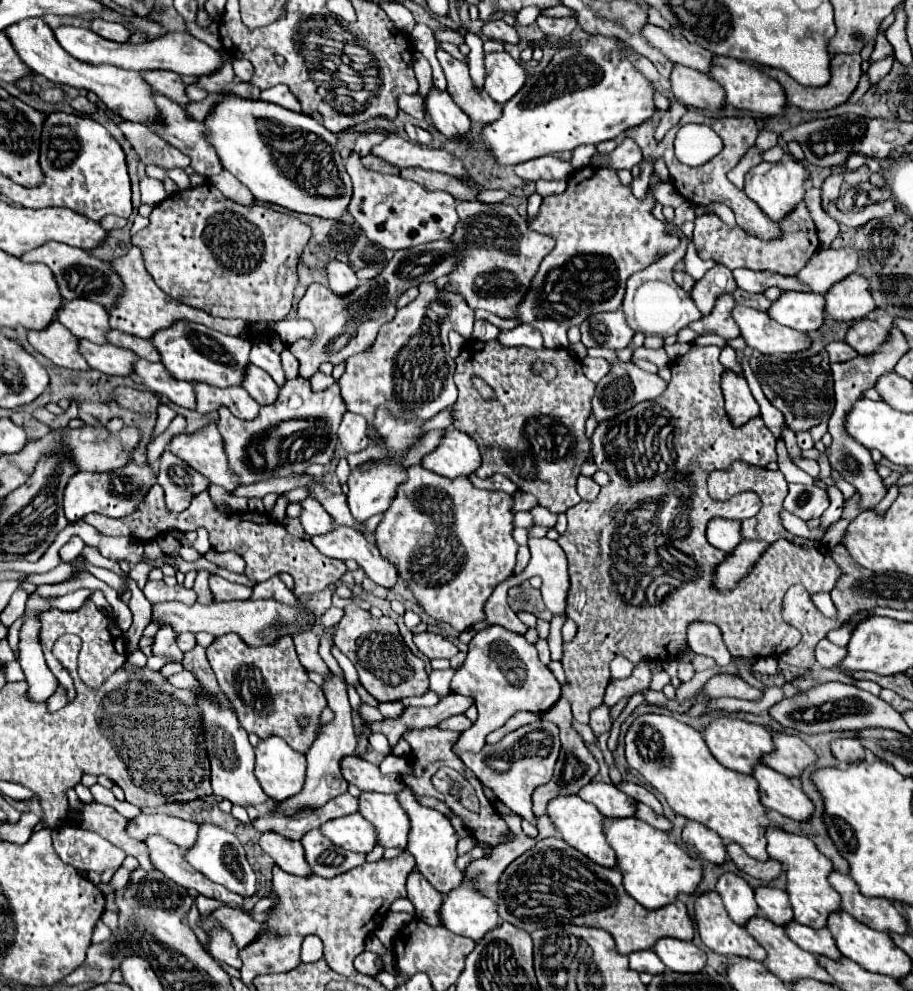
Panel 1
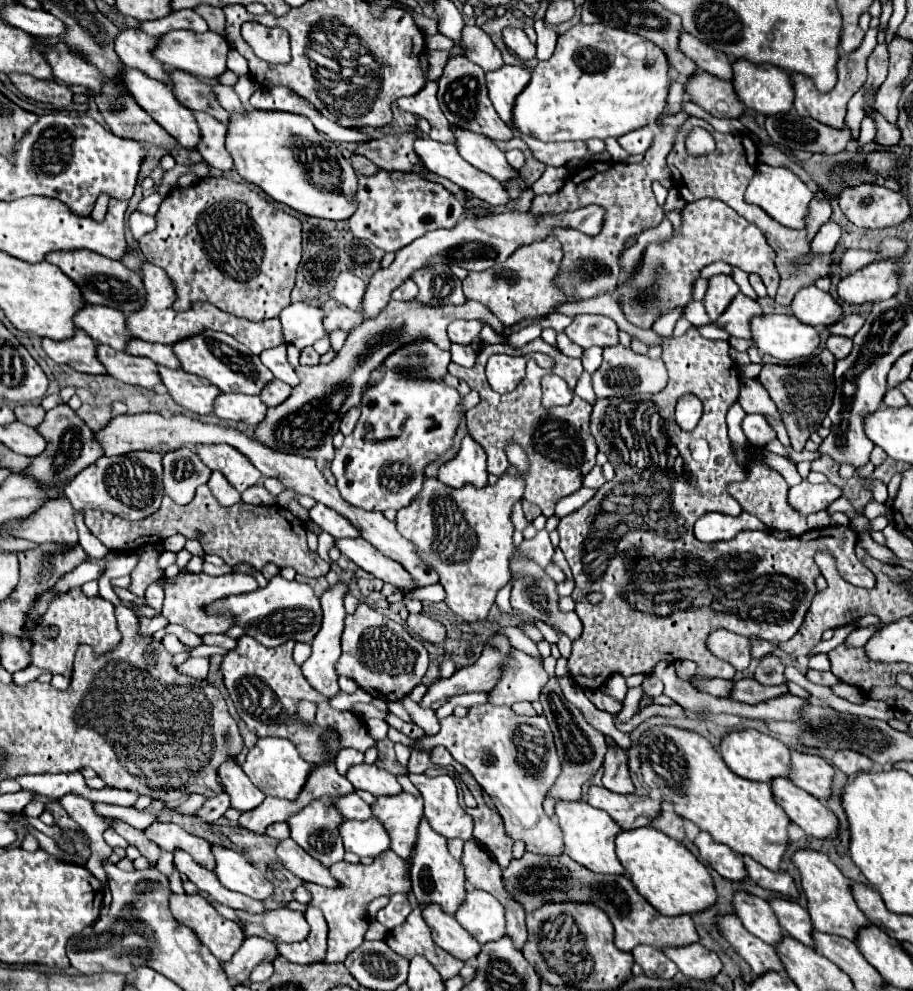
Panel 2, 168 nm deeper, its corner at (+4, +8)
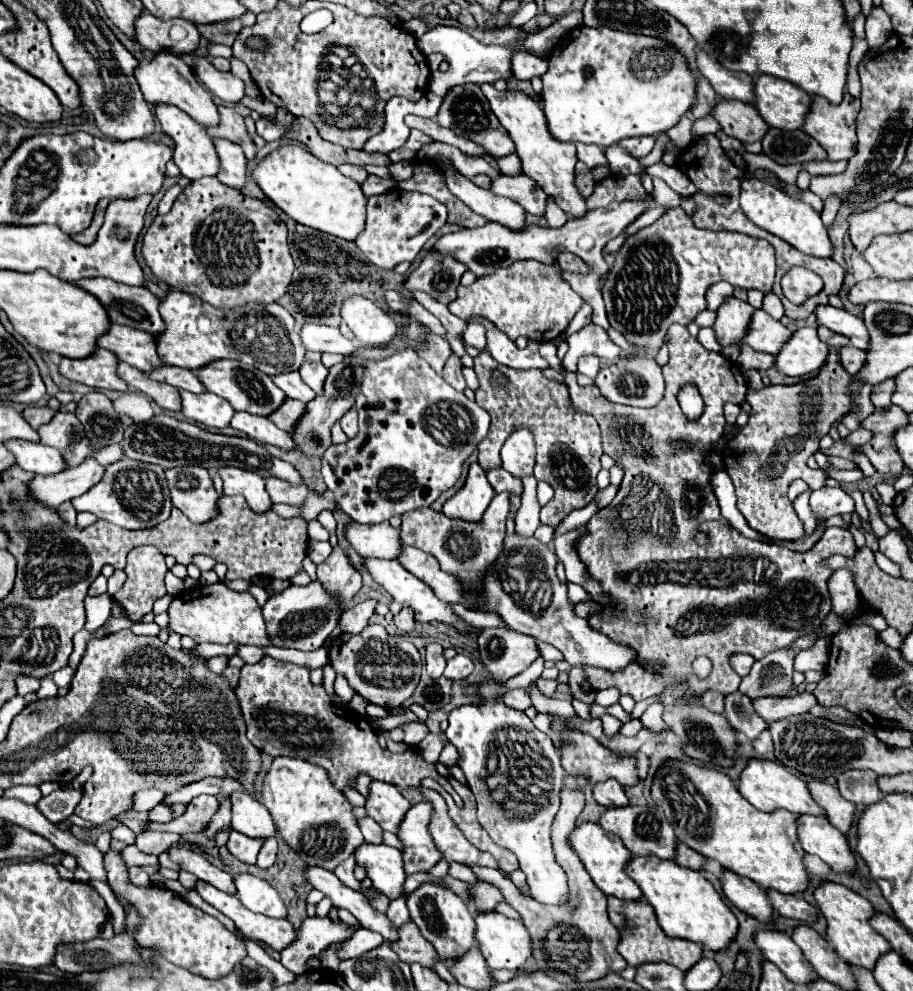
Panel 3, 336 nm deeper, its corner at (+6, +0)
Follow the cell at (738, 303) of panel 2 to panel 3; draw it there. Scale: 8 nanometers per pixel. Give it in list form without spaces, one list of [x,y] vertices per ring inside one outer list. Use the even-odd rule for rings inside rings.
[[[756,310],[752,316],[752,330],[748,330],[748,338],[744,338],[744,344],[776,356],[788,342],[788,338],[792,338],[792,334],[794,332],[790,328],[774,320],[770,314],[766,314],[764,310]]]

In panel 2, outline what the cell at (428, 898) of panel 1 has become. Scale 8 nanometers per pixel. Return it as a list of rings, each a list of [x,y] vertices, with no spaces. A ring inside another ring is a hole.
[[[424,904],[422,906],[422,918],[432,930],[434,942],[454,954],[456,958],[468,960],[474,958],[480,950],[480,944],[450,916],[442,910],[438,904]]]

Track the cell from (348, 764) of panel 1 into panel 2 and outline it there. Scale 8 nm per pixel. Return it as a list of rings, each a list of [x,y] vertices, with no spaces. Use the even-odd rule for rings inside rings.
[[[362,762],[362,764],[350,766],[346,772],[346,778],[354,784],[354,788],[368,790],[372,796],[392,796],[402,792],[396,778],[384,768],[378,768],[376,764]]]

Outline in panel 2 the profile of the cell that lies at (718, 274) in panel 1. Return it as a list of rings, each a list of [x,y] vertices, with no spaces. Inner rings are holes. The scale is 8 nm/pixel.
[[[726,274],[712,276],[708,280],[708,290],[702,300],[708,316],[712,320],[718,318],[718,314],[722,314],[722,310],[726,310],[726,306],[730,304],[730,298],[734,298],[734,294],[738,294],[738,292],[740,292],[740,288],[730,276],[726,276]]]

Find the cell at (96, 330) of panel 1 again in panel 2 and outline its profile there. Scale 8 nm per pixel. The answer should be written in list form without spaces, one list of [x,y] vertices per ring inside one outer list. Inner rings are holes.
[[[84,304],[74,314],[74,326],[82,328],[90,338],[100,344],[108,344],[114,350],[124,350],[124,342],[132,338],[132,334],[124,326],[126,314],[118,312],[110,306],[94,306]]]

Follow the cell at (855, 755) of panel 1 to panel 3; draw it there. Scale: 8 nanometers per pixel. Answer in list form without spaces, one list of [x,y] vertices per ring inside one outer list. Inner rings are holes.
[[[848,770],[838,778],[838,790],[844,798],[854,804],[876,804],[882,800],[882,794],[876,786],[876,774],[870,770]]]

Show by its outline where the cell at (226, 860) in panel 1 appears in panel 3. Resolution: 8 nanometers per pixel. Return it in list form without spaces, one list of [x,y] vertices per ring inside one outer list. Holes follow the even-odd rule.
[[[240,874],[236,878],[238,900],[252,912],[270,916],[270,918],[286,918],[288,910],[278,896],[276,888],[272,888],[266,880],[260,880],[250,874]]]

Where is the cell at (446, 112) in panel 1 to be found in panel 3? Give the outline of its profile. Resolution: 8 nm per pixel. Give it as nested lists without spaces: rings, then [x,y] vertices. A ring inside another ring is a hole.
[[[518,174],[518,176],[498,176],[492,180],[492,188],[494,194],[498,196],[506,196],[514,202],[518,202],[526,212],[534,214],[534,216],[544,216],[546,210],[546,194],[536,186],[536,182],[532,182],[526,174]]]

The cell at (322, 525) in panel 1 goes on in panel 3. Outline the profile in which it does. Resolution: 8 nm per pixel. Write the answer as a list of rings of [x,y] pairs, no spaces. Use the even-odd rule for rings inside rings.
[[[390,522],[382,524],[358,524],[346,526],[346,538],[364,558],[398,560],[402,550],[400,528],[392,528]]]

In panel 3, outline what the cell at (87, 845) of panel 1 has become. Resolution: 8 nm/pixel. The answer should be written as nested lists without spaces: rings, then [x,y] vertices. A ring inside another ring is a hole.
[[[116,826],[114,830],[112,830],[112,838],[118,838],[118,840],[124,840],[126,844],[134,844],[136,842],[136,834],[130,830],[130,828],[126,828],[126,826]]]

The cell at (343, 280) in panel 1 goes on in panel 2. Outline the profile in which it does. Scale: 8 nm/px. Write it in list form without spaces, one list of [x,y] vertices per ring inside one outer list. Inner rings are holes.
[[[344,270],[338,274],[334,290],[332,290],[332,298],[336,298],[340,304],[348,306],[348,308],[356,308],[362,304],[362,294],[366,290],[366,284],[352,272]]]

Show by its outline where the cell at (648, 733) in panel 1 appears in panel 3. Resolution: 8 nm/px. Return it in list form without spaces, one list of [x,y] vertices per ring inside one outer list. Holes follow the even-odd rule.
[[[668,762],[658,770],[658,774],[654,778],[652,798],[664,810],[664,814],[666,814],[668,822],[672,824],[680,842],[684,842],[692,850],[700,852],[702,856],[720,862],[726,870],[732,870],[744,878],[750,878],[762,890],[772,888],[782,894],[802,894],[808,888],[810,876],[804,866],[804,850],[796,836],[798,816],[794,816],[788,810],[776,810],[772,814],[764,814],[764,812],[756,810],[738,792],[734,782],[726,774],[718,772],[716,768],[698,766],[692,762],[688,762],[688,764],[686,762]]]

